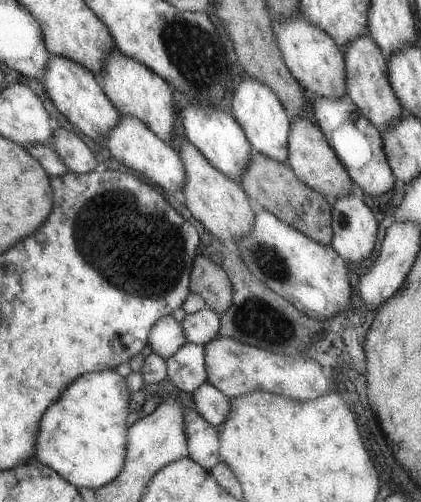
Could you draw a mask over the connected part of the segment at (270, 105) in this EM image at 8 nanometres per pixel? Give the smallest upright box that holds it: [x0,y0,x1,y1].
[230,78,291,162]

